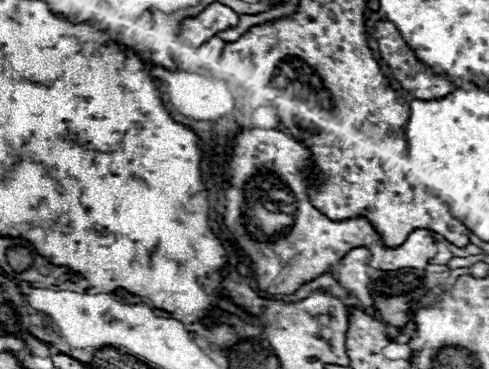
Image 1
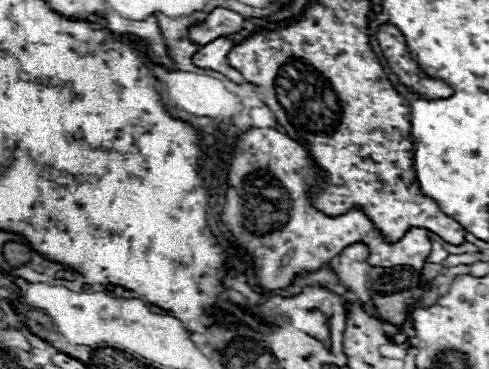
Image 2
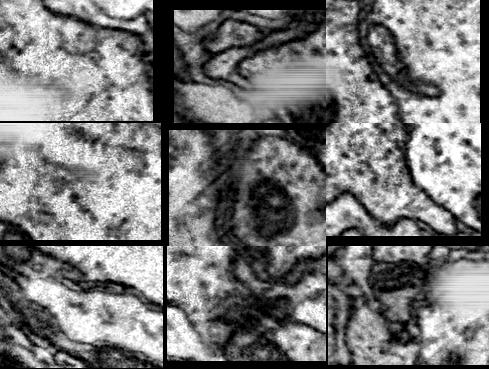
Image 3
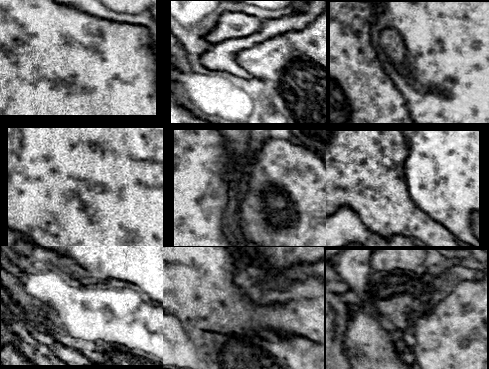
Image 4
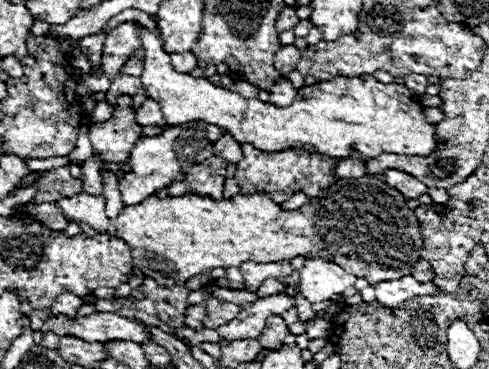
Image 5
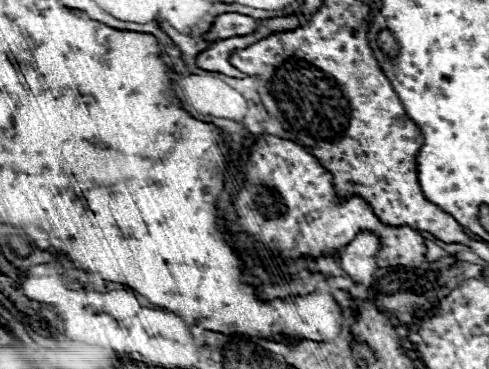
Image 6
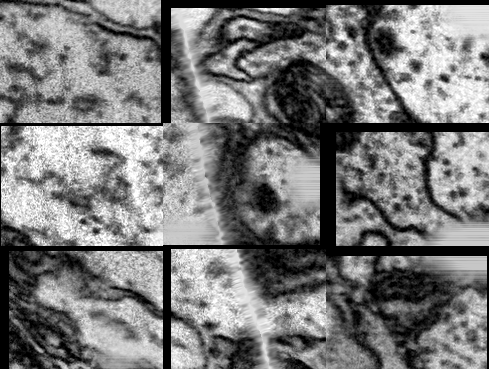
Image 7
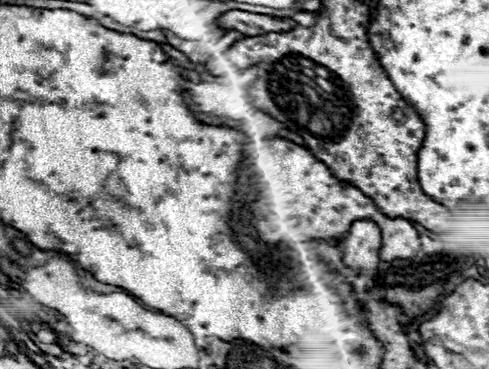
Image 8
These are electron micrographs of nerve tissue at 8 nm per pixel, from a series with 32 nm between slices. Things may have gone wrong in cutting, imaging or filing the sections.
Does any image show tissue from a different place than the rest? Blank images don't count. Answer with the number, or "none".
5

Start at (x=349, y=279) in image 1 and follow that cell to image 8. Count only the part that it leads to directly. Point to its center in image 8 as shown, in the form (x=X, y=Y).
(x=362, y=249)

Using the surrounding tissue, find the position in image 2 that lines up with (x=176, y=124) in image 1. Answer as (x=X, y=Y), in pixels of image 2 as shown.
(x=172, y=122)

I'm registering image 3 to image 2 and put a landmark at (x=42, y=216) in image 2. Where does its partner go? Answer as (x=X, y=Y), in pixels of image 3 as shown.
(x=40, y=210)

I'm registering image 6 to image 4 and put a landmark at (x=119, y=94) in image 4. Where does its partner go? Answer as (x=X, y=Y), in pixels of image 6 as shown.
(x=126, y=103)

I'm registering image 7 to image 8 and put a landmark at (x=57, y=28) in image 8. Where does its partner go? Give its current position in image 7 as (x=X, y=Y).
(x=54, y=27)

